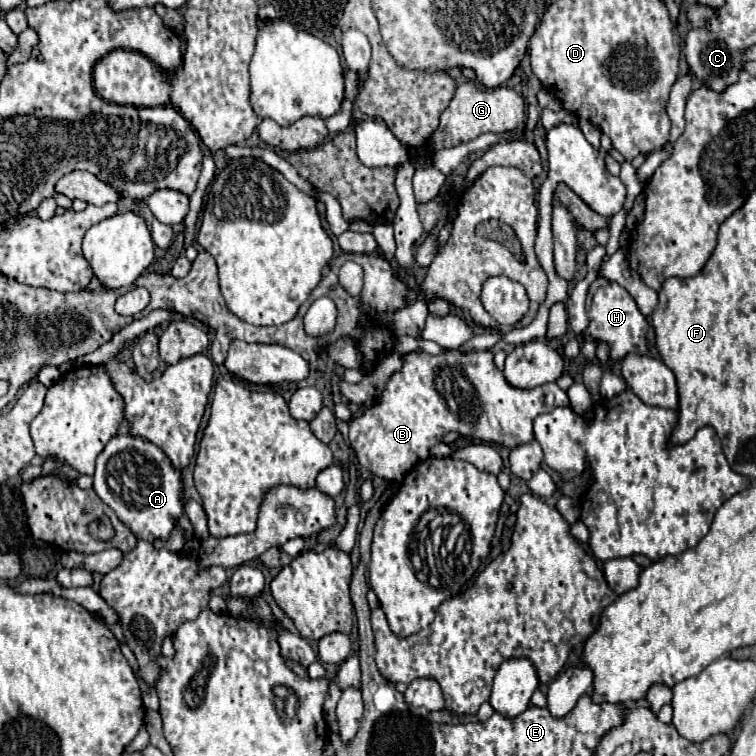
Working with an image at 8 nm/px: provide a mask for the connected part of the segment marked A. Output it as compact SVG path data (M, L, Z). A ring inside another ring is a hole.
M122 434L114 436L96 460L96 494L116 512L120 522L140 540L168 540L184 512L182 472L172 468L170 458L150 440Z

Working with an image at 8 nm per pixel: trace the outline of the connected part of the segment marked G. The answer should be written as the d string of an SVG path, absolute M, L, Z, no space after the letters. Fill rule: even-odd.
M464 82L456 88L454 98L450 100L448 108L440 116L440 126L434 130L430 144L434 150L440 148L454 148L458 144L476 140L480 134L486 132L506 132L522 128L526 120L524 112L524 100L518 96L512 88L500 86L500 88L476 88L472 82Z

